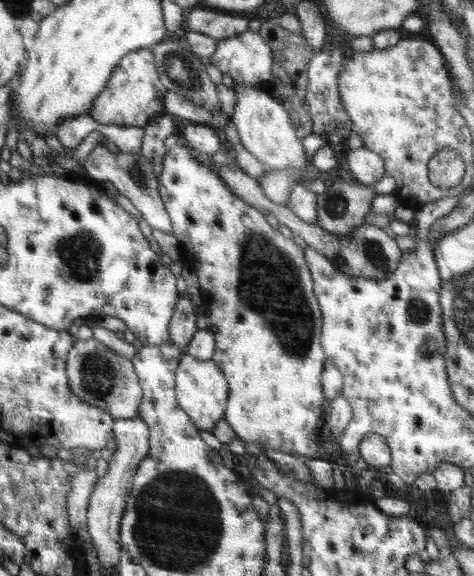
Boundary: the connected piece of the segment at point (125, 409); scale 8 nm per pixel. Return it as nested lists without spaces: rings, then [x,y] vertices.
[[[90,338],[77,341],[69,351],[67,360],[69,362],[67,375],[72,393],[76,393],[82,401],[98,409],[110,411],[114,420],[134,418],[139,414],[143,390],[131,359],[122,357],[121,354],[108,349],[102,342]]]

